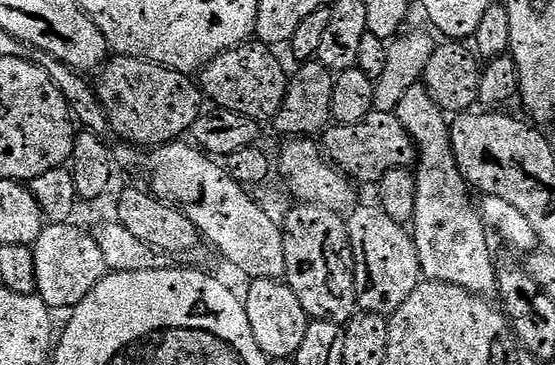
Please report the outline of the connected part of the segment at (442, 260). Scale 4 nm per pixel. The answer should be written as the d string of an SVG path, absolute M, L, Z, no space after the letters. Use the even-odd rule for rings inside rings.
M423 85L406 89L397 114L401 125L405 125L415 141L420 166L419 171L414 172L416 209L413 238L423 275L436 283L457 285L474 295L483 295L483 287L491 289L496 286L497 263L495 259L491 260L491 247L487 244L489 232L483 226L473 199L471 203L469 184L455 163L448 116L434 103Z

